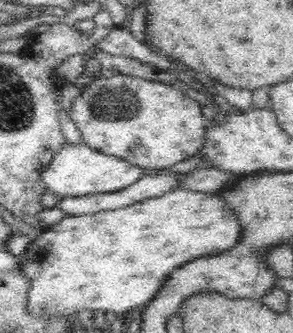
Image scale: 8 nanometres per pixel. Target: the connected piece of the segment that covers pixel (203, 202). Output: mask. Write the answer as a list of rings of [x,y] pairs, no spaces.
[[[188,188],[176,189],[166,193],[166,195],[140,201],[140,203],[114,211],[72,215],[56,224],[49,224],[40,233],[36,241],[30,245],[30,249],[23,254],[25,260],[20,261],[20,264],[22,264],[24,272],[32,278],[32,291],[30,291],[30,303],[28,303],[28,306],[30,306],[32,312],[39,312],[42,308],[50,306],[54,312],[64,310],[64,314],[68,315],[83,309],[99,309],[103,312],[112,311],[116,314],[126,313],[126,311],[130,311],[134,307],[150,303],[162,291],[162,287],[166,286],[172,273],[182,269],[186,263],[202,257],[222,256],[222,253],[226,254],[230,249],[236,248],[243,241],[242,235],[244,235],[244,226],[242,226],[240,214],[234,210],[234,206],[228,202],[228,198],[224,197],[223,194],[213,194],[212,192],[204,192],[204,190]]]

